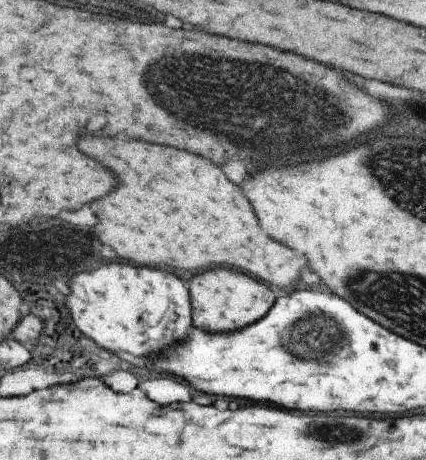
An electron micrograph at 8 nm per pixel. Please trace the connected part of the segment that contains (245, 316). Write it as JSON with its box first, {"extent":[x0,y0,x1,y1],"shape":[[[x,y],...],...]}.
{"extent":[189,268,275,332],"shape":[[[215,268],[205,270],[189,280],[189,298],[191,298],[191,322],[201,332],[233,332],[257,322],[271,308],[275,294],[261,282],[247,278],[243,274]]]}

